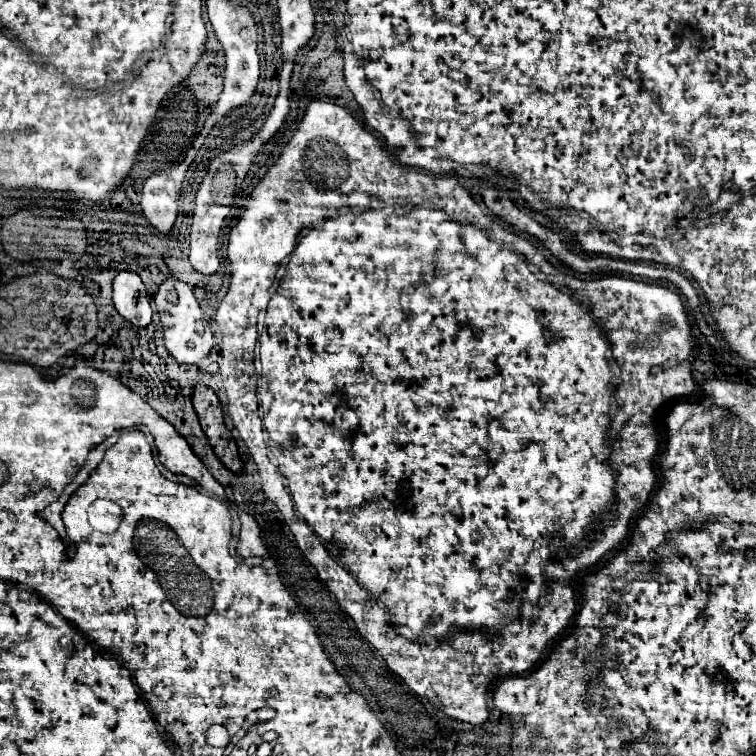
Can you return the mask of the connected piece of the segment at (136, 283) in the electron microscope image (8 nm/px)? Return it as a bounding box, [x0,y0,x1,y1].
[113,272,151,326]

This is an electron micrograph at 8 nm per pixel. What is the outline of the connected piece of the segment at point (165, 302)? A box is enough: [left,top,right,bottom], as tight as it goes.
[155,278,215,364]

